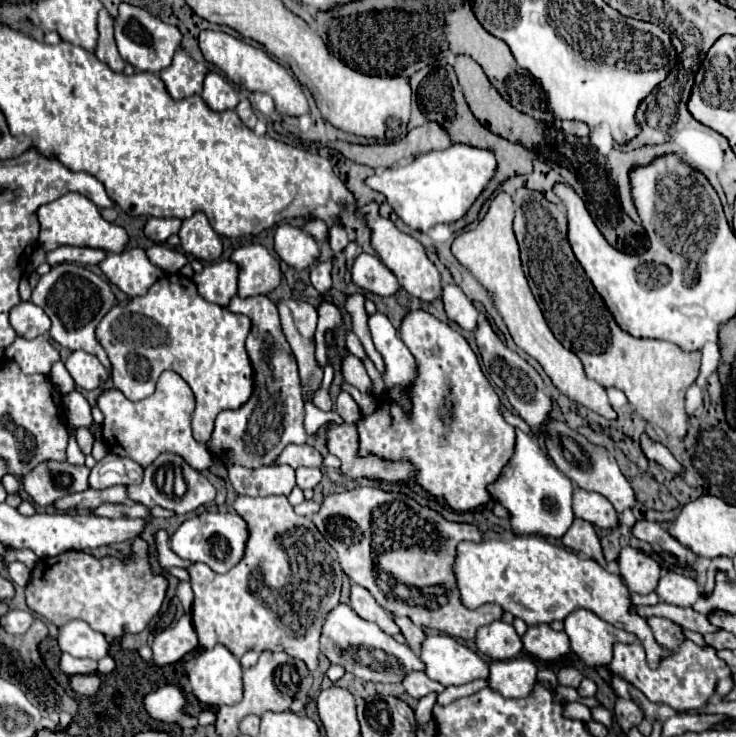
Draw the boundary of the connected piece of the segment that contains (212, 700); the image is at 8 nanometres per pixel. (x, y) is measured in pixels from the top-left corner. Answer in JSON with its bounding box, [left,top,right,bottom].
[186,644,244,706]

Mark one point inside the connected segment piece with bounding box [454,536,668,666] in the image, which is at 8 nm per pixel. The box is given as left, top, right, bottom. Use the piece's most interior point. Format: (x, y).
(537, 581)

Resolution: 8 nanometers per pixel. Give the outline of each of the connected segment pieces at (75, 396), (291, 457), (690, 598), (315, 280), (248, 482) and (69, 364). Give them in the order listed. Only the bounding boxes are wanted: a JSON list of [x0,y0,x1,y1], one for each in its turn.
[[64,390,92,432],[274,444,322,468],[656,570,700,606],[310,262,332,294],[228,464,296,496],[66,350,108,390]]

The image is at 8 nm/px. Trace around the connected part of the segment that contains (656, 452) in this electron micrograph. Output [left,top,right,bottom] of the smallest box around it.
[644,436,682,474]

